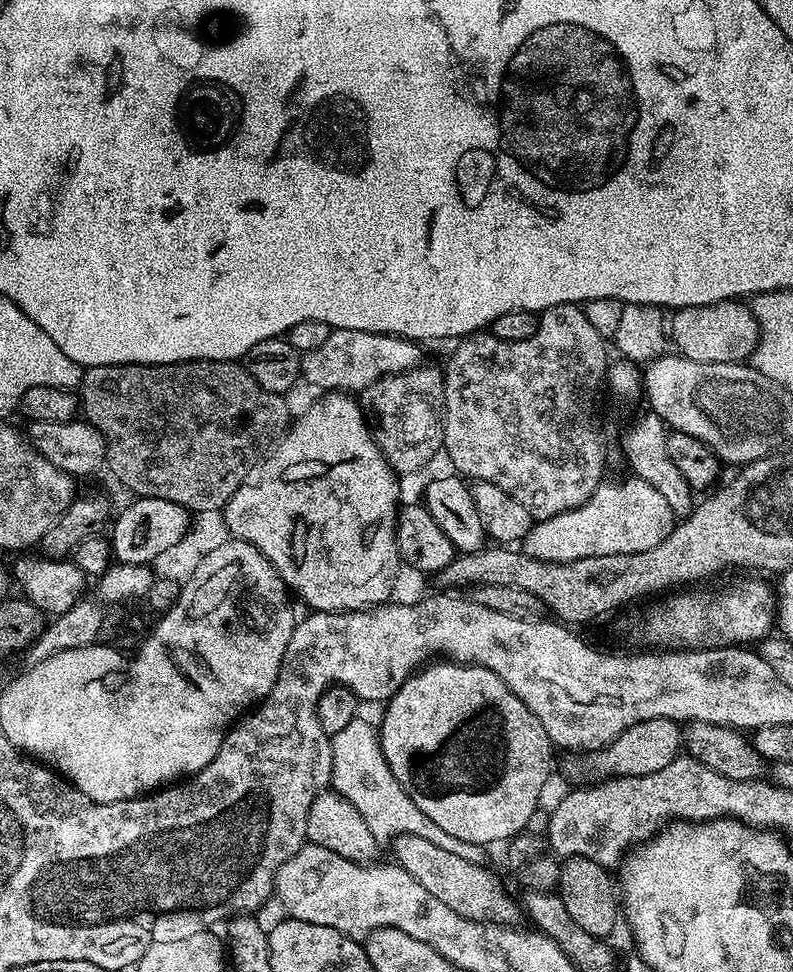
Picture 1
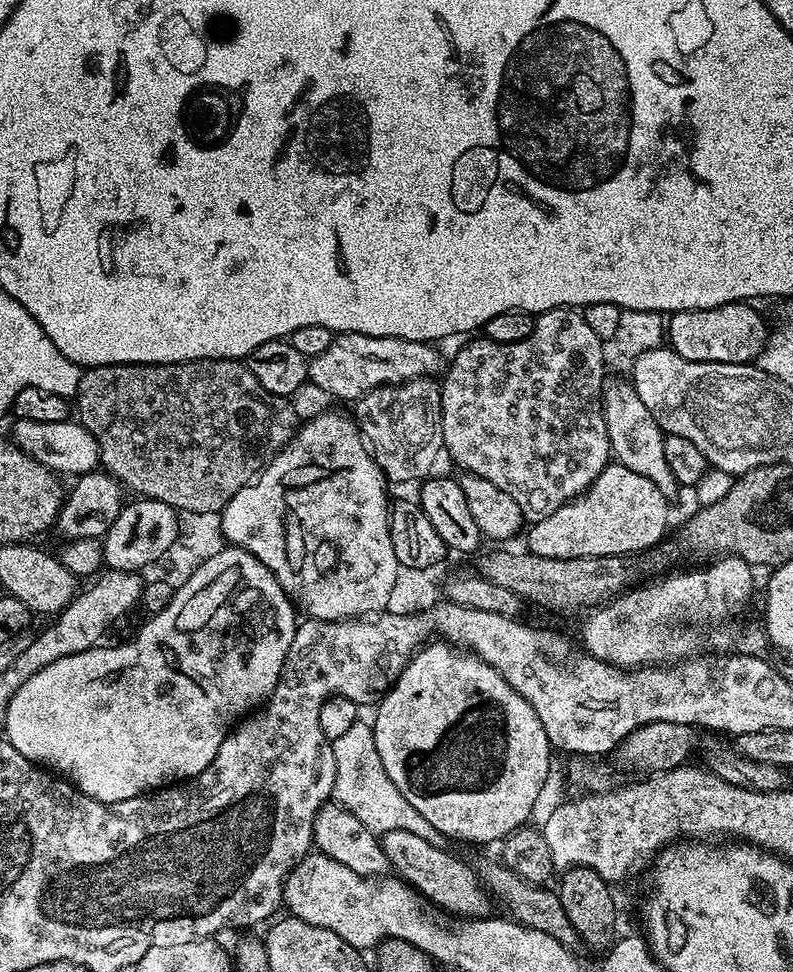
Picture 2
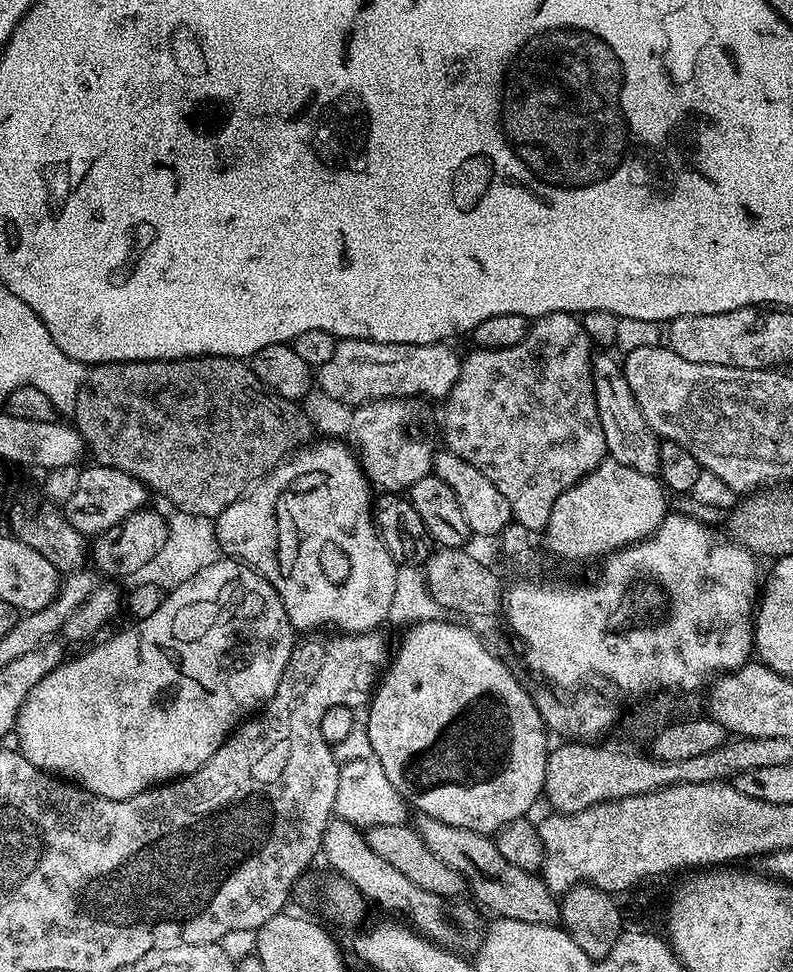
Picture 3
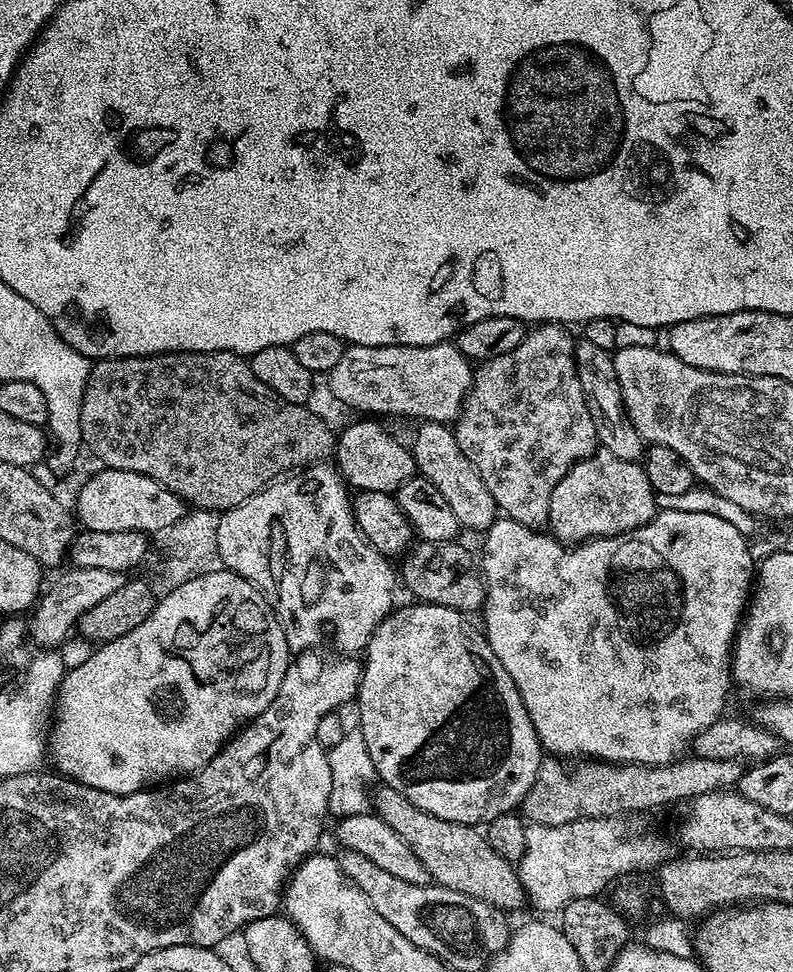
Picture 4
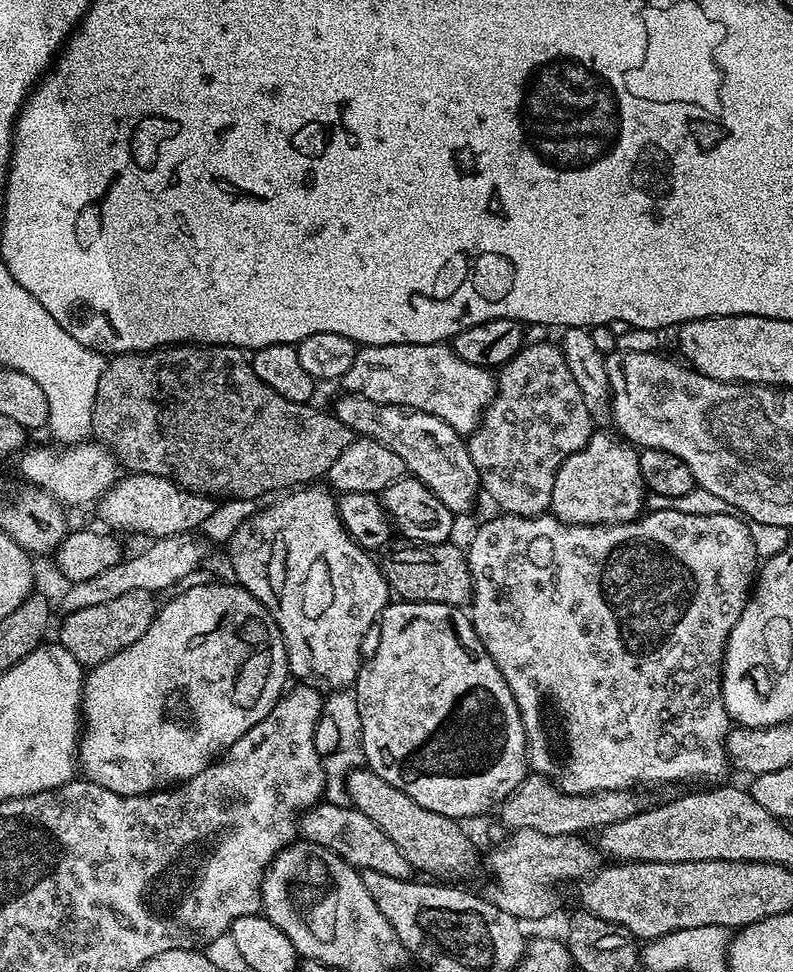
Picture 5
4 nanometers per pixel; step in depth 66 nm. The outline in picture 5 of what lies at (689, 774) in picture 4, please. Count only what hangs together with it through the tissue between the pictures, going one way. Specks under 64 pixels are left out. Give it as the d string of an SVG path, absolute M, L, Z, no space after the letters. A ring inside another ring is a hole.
M529 774L523 782L505 798L499 805L499 823L505 829L538 830L538 834L547 836L574 836L588 834L588 831L599 830L613 824L622 822L634 814L642 811L642 803L636 797L635 791L619 788L618 790L605 790L604 792L588 792L584 796L575 796L569 792L561 792L551 780L544 776Z

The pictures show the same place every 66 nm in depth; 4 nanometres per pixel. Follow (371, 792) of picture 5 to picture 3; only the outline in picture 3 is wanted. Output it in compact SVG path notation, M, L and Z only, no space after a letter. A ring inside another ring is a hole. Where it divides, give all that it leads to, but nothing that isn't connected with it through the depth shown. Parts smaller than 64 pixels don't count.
M423 814L415 817L414 827L425 846L442 862L454 870L464 880L467 891L472 891L471 899L485 913L493 912L493 917L514 922L532 922L534 924L560 924L560 905L557 897L544 886L539 875L522 870L506 858L498 850L495 839L491 835L462 830Z

